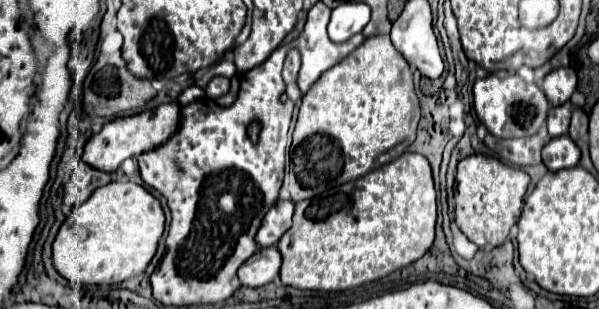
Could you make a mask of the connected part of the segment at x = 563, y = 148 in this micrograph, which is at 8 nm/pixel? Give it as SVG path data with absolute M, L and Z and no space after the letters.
M561 135L551 139L543 147L543 163L549 171L559 171L559 169L569 169L579 163L579 147L573 143L569 135Z

